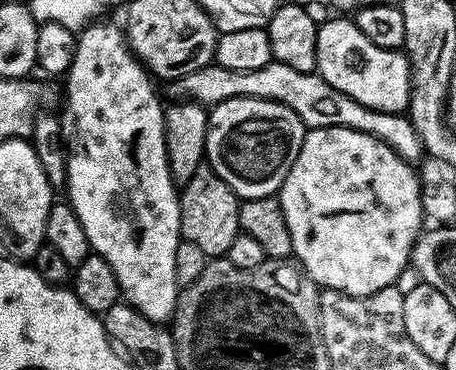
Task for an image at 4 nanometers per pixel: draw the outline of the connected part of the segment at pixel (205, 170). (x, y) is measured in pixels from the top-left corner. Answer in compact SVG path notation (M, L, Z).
M207 164L195 168L195 176L187 180L187 184L180 191L181 199L181 236L191 244L203 248L210 259L228 255L231 244L235 244L237 235L241 229L239 224L239 208L241 202L237 193Z

